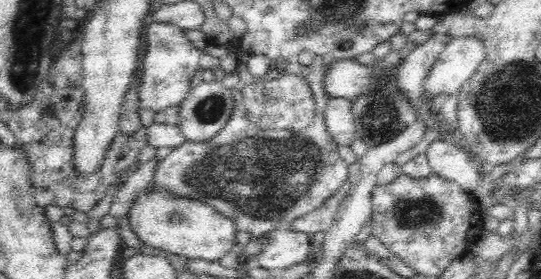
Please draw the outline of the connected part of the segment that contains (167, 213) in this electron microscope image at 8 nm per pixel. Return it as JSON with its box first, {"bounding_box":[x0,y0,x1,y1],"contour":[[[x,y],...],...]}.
{"bounding_box":[126,183,236,262],"contour":[[[152,183],[139,192],[126,216],[129,228],[137,238],[153,248],[185,256],[213,262],[223,258],[230,249],[236,248],[235,225],[230,218],[219,214],[210,204],[183,198],[164,188],[154,188]]]}

